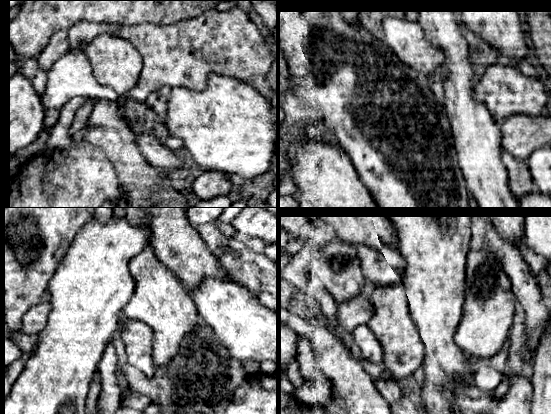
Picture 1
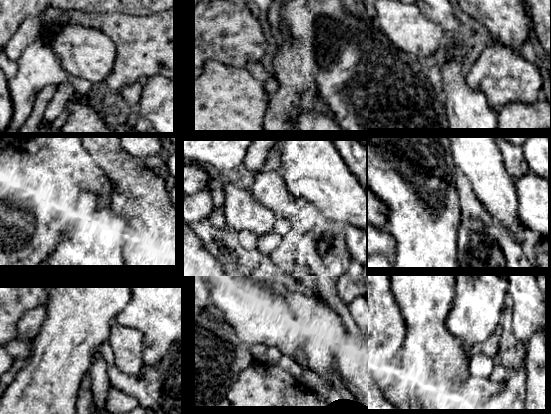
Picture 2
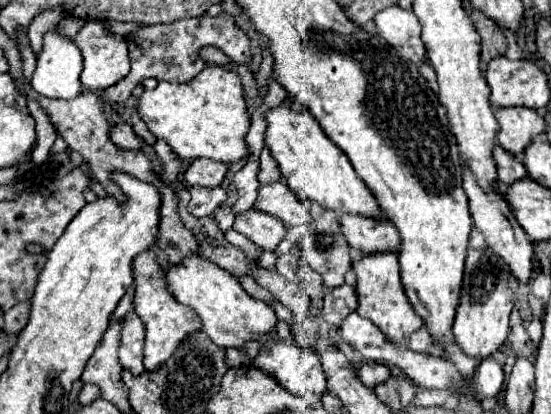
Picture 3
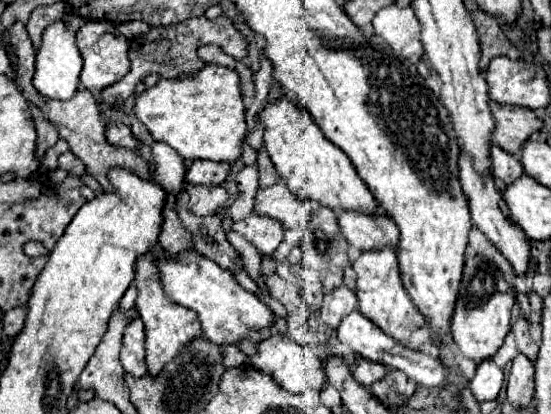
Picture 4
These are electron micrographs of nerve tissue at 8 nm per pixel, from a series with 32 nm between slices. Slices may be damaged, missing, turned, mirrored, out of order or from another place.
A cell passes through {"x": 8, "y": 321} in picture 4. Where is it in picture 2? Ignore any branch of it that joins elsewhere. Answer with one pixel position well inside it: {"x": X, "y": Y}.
{"x": 29, "y": 326}

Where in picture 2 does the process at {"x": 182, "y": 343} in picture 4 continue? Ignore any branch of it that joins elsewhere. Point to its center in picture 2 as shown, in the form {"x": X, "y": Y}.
{"x": 158, "y": 308}

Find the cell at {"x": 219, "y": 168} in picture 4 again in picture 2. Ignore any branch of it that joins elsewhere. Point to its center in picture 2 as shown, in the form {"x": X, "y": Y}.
{"x": 191, "y": 178}

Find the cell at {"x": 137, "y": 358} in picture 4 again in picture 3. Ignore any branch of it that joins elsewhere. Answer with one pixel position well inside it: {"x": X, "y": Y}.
{"x": 131, "y": 356}

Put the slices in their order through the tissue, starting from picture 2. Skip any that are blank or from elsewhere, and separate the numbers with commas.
2, 1, 3, 4

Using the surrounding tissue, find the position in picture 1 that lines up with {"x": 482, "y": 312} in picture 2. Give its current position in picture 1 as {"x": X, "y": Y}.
{"x": 490, "y": 328}

